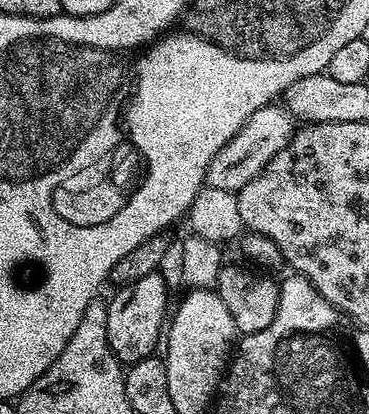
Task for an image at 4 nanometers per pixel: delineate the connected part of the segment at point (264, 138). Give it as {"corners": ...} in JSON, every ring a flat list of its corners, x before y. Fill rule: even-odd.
{"corners":[[277,103,261,107,247,119,238,133,211,159,205,174,206,186,215,189,240,191,260,173,275,153,281,151,292,139,295,119,288,110]]}

